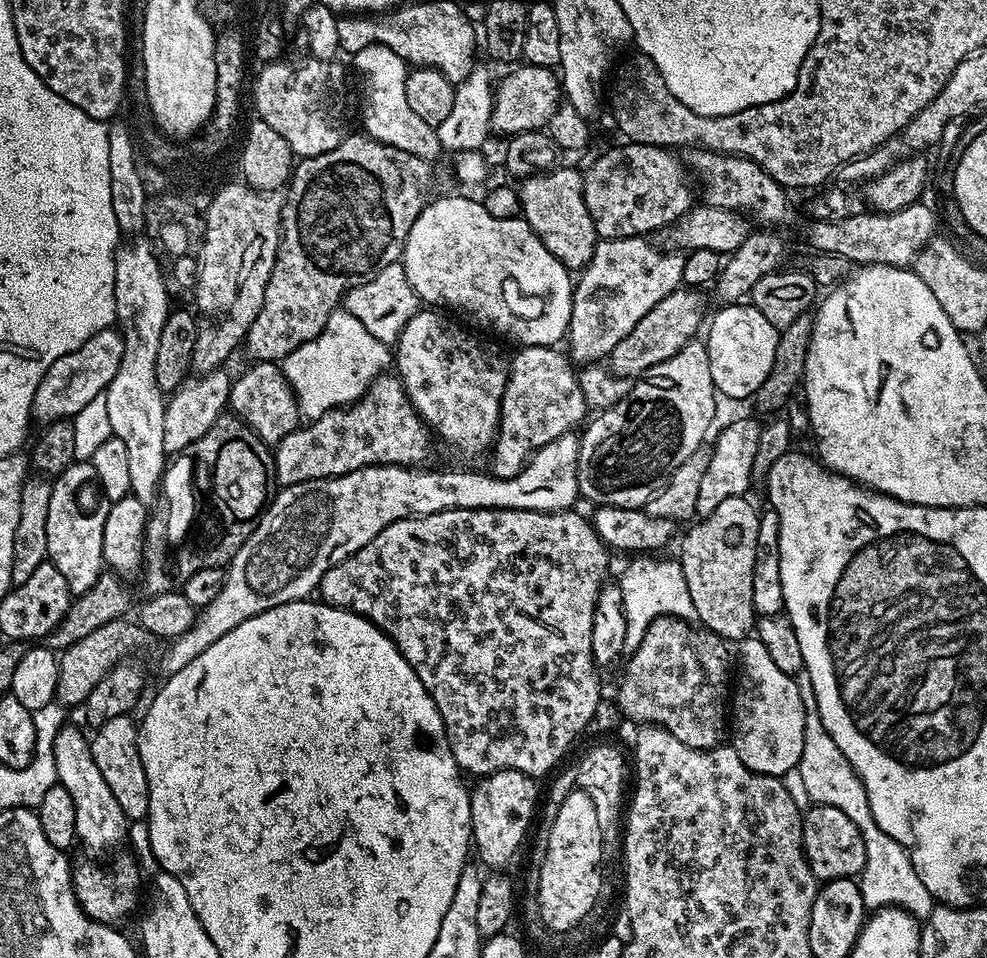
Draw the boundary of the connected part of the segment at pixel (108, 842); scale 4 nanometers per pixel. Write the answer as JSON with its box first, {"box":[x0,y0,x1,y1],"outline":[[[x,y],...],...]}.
{"box":[54,726,130,852],"outline":[[[71,726],[61,728],[54,742],[54,760],[57,781],[63,788],[70,790],[70,798],[74,798],[77,841],[81,845],[84,843],[92,852],[108,852],[118,847],[130,824],[124,819],[122,806],[118,806],[114,794],[110,794],[110,786],[106,786],[98,765],[94,763],[89,737],[84,737]]]}

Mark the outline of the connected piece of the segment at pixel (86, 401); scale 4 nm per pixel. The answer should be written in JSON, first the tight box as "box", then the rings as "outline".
{"box":[32,327,124,426],"outline":[[[115,327],[98,330],[94,338],[86,338],[78,350],[70,354],[62,354],[58,362],[42,374],[42,382],[36,391],[32,403],[32,415],[35,423],[47,426],[53,420],[75,418],[83,408],[91,408],[107,392],[110,382],[114,382],[114,374],[118,374],[118,366],[122,366],[122,350],[124,338]]]}

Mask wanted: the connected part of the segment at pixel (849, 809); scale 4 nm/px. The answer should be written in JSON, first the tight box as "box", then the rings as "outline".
{"box":[794,671,934,918],"outline":[[[805,671],[798,672],[794,679],[796,695],[804,707],[806,720],[802,758],[798,765],[800,784],[804,787],[804,792],[809,796],[812,804],[834,806],[834,810],[842,810],[842,814],[848,815],[850,822],[858,826],[858,834],[862,834],[862,842],[866,842],[866,866],[858,877],[865,909],[904,908],[910,915],[917,918],[928,917],[932,913],[934,901],[930,890],[922,886],[922,878],[918,878],[918,870],[909,849],[894,842],[894,838],[890,838],[890,834],[886,834],[880,829],[878,822],[874,822],[874,814],[870,814],[870,798],[866,798],[866,786],[862,786],[846,754],[838,750],[838,742],[830,738],[830,734],[826,734],[826,726],[822,726],[810,674]]]}

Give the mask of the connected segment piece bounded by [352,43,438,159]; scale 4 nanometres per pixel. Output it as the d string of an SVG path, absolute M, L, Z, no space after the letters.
M374 43L352 56L352 62L360 76L360 86L366 95L365 133L383 144L414 153L416 157L429 159L430 152L437 151L437 127L423 121L410 107L406 97L405 78L408 64L386 45Z

